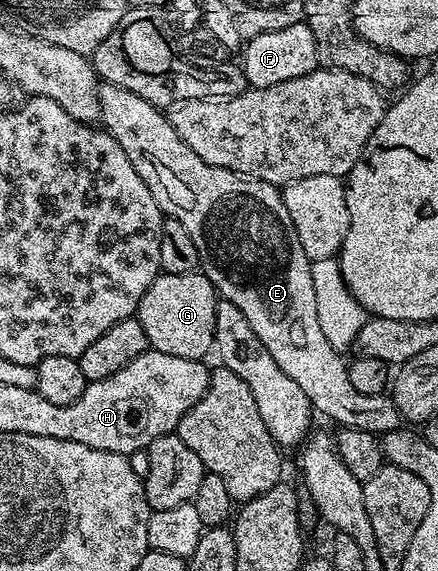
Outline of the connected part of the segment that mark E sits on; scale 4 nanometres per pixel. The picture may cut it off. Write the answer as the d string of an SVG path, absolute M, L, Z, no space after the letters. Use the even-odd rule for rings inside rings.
M105 83L98 88L97 98L101 108L100 124L105 132L115 139L115 143L119 143L119 147L123 147L127 159L131 159L131 167L139 171L139 179L143 179L143 183L147 183L147 191L155 195L155 203L162 214L183 223L187 235L191 235L191 243L195 243L195 251L199 251L200 272L211 279L220 300L235 303L235 307L243 311L243 319L251 323L251 331L255 331L259 343L267 347L271 359L279 363L283 375L291 378L302 389L303 395L307 395L314 410L343 429L355 427L355 431L380 435L402 428L403 418L392 396L385 393L363 395L363 391L357 390L351 383L346 358L341 358L344 356L339 350L327 343L327 335L319 323L313 262L309 260L307 251L303 251L299 235L295 235L295 223L291 223L291 215L287 215L282 190L266 181L243 177L240 173L199 159L199 155L195 155L195 151L179 139L179 131L171 127L168 116L158 106L135 95L135 91Z

